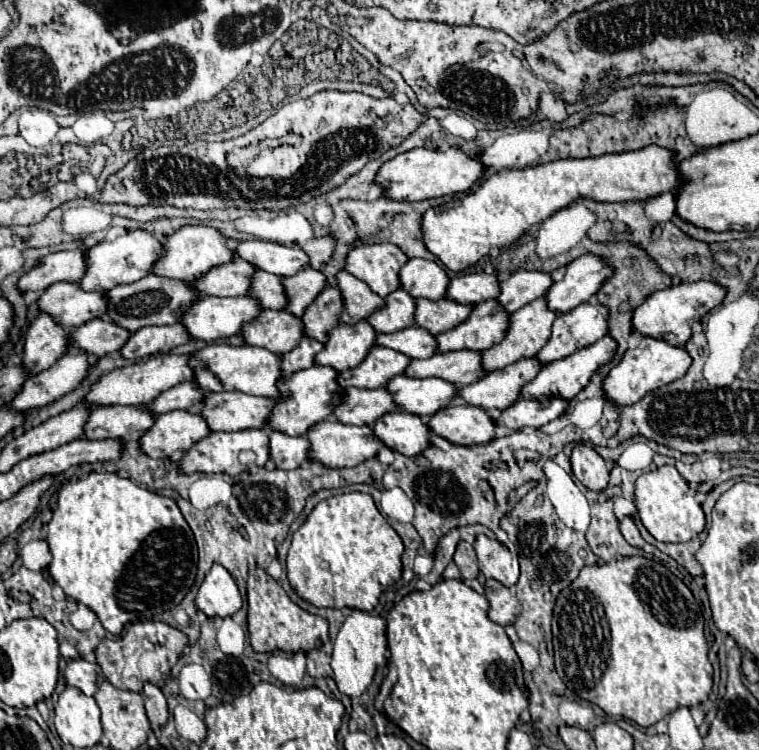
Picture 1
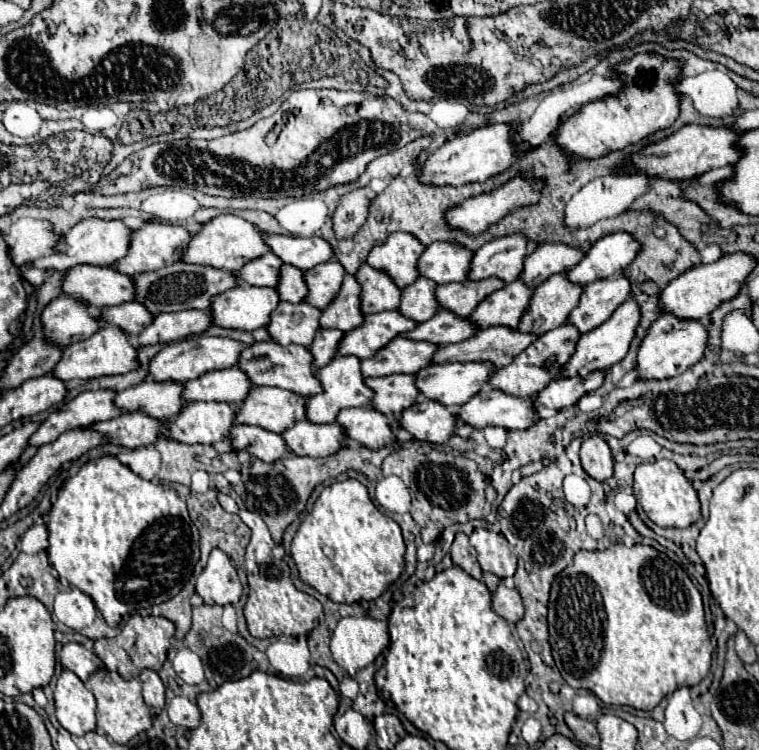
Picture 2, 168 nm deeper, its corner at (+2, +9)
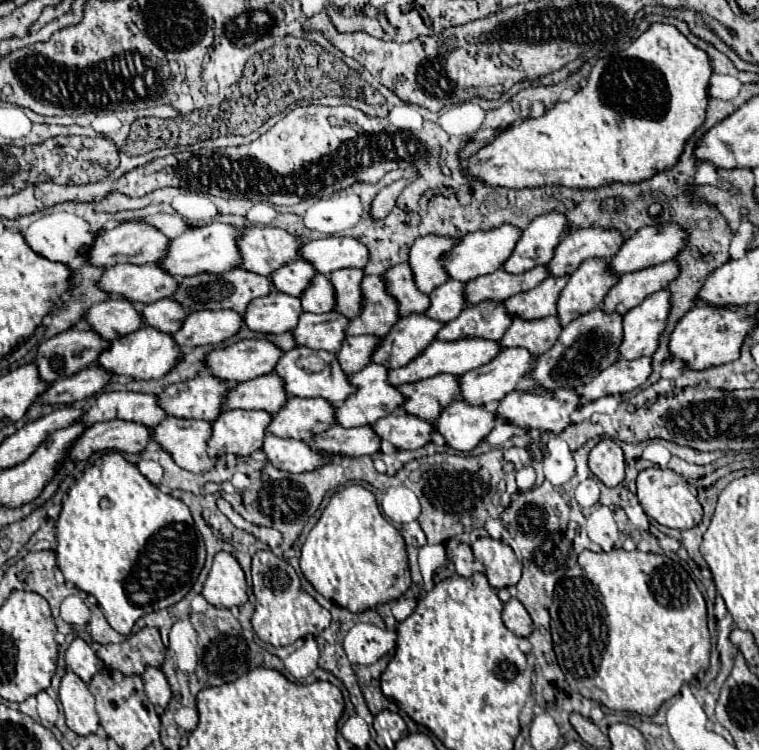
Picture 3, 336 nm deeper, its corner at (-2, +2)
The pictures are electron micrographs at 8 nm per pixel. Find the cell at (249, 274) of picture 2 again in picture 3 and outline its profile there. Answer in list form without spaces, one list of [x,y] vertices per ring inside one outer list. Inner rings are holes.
[[[295,260],[275,270],[271,276],[271,282],[279,292],[285,292],[291,296],[303,296],[303,292],[309,288],[315,276],[317,276],[317,270],[309,262]]]

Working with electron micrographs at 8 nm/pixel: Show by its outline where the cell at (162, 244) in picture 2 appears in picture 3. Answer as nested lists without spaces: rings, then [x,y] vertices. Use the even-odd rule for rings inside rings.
[[[209,224],[203,228],[193,228],[179,238],[171,240],[167,258],[161,260],[161,268],[173,276],[195,276],[195,274],[221,274],[237,268],[241,264],[241,252],[237,248],[237,236],[241,230],[229,224]]]

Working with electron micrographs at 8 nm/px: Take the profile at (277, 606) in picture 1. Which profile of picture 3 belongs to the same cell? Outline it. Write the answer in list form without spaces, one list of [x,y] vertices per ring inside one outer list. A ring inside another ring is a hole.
[[[259,550],[253,556],[253,594],[257,598],[251,620],[253,630],[263,642],[273,646],[289,646],[307,634],[317,636],[331,624],[329,610],[325,610],[313,596],[303,590],[293,566],[275,556],[271,550]]]

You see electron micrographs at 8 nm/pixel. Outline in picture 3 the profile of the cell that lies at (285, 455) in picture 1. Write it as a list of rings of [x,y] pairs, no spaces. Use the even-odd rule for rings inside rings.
[[[335,424],[333,428],[317,434],[313,438],[313,446],[317,450],[325,450],[329,454],[341,456],[363,456],[363,454],[377,454],[381,446],[381,438],[373,432],[371,426],[357,426],[357,428],[341,428]]]

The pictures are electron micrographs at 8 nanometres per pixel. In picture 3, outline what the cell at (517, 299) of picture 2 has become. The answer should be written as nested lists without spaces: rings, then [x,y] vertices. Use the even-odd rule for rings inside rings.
[[[549,276],[535,288],[511,296],[505,306],[513,316],[521,316],[525,320],[545,318],[557,312],[557,298],[565,288],[569,276]]]

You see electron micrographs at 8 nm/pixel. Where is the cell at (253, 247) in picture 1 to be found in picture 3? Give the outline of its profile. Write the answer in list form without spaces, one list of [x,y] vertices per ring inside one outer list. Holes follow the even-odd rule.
[[[325,238],[301,246],[301,258],[311,262],[317,272],[331,274],[341,268],[365,268],[369,250],[355,238]]]

